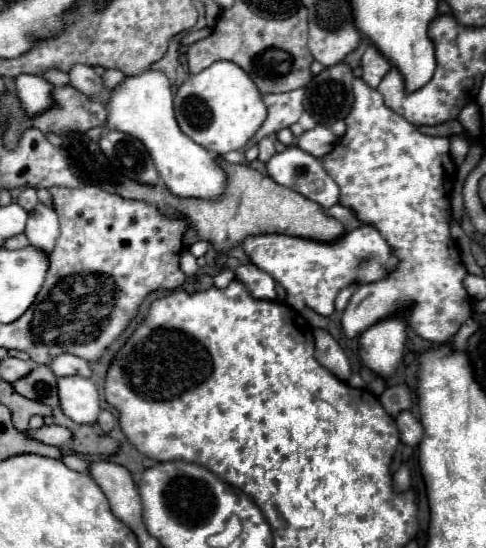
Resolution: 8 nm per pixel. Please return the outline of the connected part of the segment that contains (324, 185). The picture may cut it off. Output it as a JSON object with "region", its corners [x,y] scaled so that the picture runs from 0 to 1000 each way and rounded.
{"region":[[[591,266],[582,277],[562,281],[545,296],[545,307],[553,325],[562,325],[570,336],[656,369],[665,380],[698,372],[698,343],[685,325],[665,310],[648,285],[611,266]]]}

